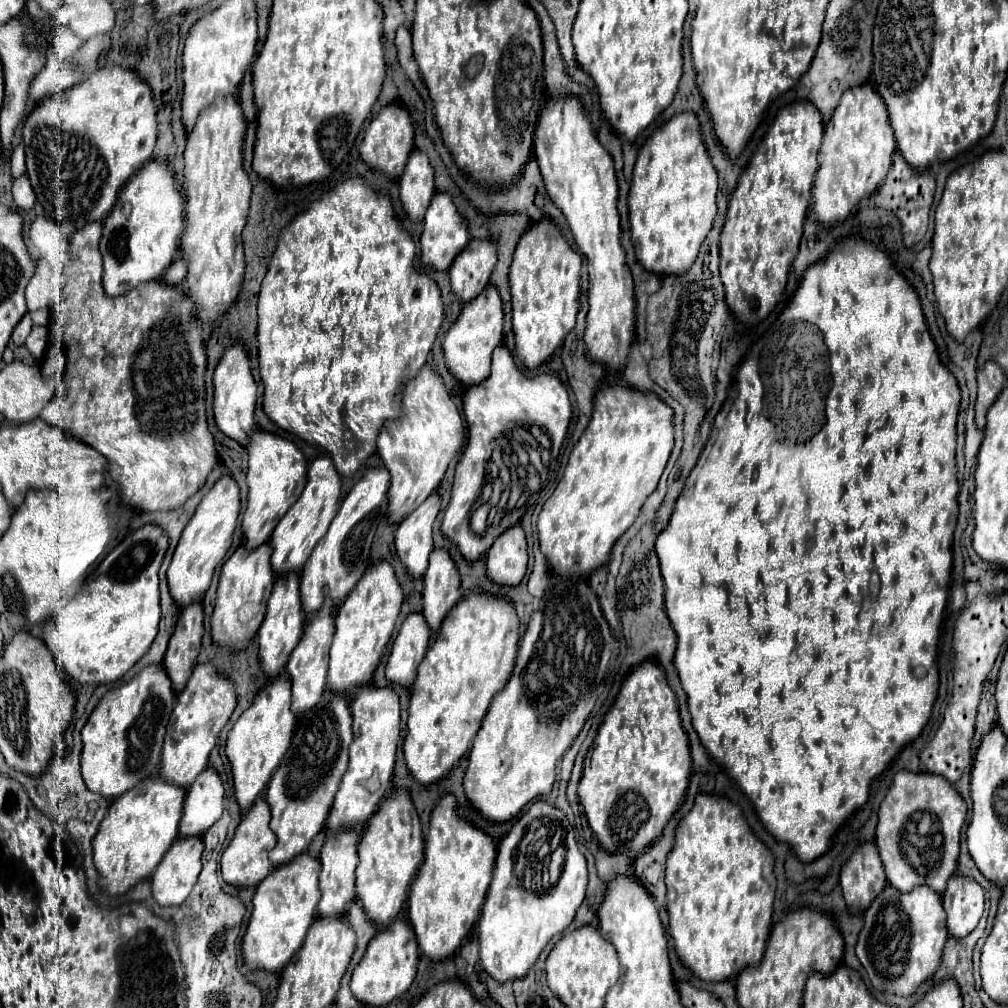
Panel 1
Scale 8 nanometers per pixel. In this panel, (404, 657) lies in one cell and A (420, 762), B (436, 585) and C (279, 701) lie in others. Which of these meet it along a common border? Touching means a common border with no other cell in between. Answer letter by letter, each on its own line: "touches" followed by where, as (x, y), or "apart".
A: touches (420, 663)
B: touches (427, 624)
C: apart

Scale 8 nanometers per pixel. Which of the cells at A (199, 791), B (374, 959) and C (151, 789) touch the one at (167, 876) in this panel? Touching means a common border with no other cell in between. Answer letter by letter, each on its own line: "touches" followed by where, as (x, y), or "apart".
A: touches (190, 836)
B: apart
C: touches (162, 858)

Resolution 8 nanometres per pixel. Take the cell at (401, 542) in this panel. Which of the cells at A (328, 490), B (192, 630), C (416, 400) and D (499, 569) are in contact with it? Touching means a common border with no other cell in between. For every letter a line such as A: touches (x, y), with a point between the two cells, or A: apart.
A: apart
B: apart
C: touches (418, 506)
D: apart

